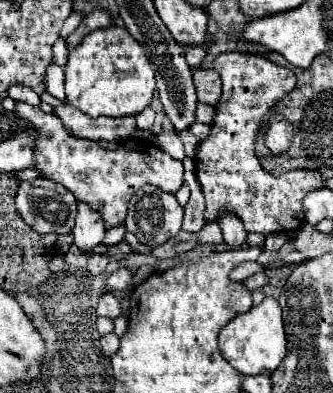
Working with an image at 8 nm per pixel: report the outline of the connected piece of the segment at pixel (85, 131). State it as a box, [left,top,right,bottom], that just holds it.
[55,104,137,142]

